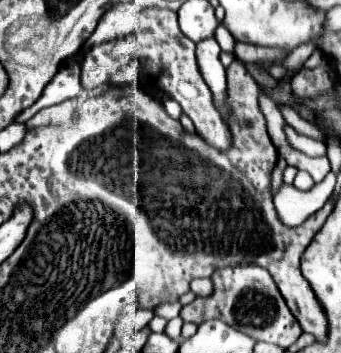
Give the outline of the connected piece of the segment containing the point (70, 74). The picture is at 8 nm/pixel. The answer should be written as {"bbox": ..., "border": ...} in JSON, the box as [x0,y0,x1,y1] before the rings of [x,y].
{"bbox":[16,58,84,122],"border":[[[70,58],[62,64],[62,68],[58,70],[58,74],[52,78],[52,82],[46,86],[46,90],[42,92],[42,96],[30,106],[30,110],[22,112],[16,120],[18,122],[28,122],[38,110],[60,104],[64,100],[76,98],[84,92],[84,88],[80,86],[80,64],[76,58]]]}

